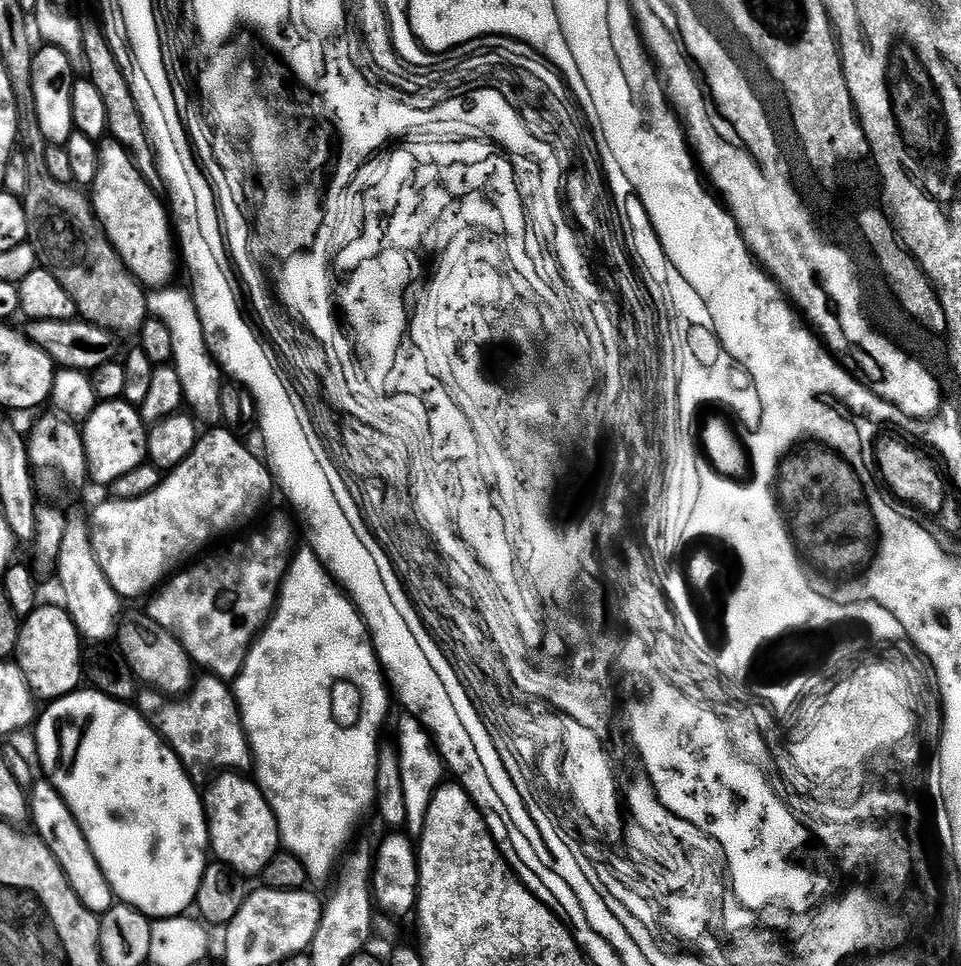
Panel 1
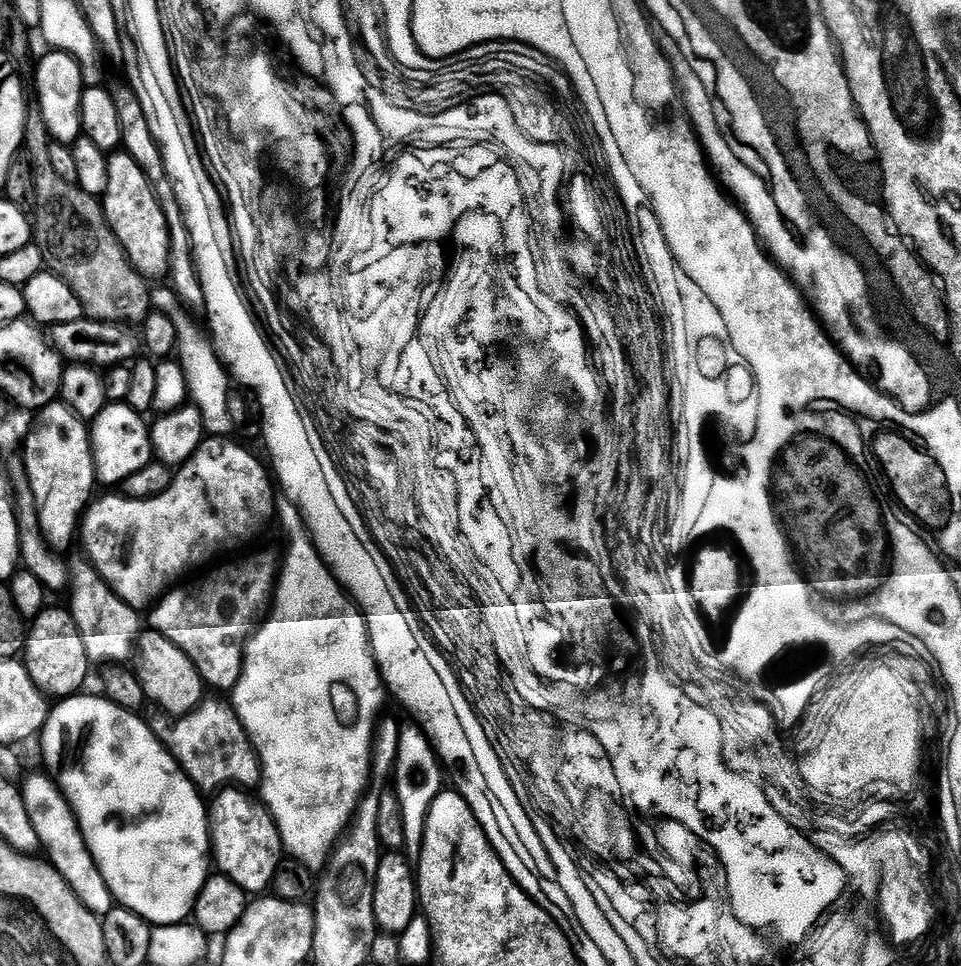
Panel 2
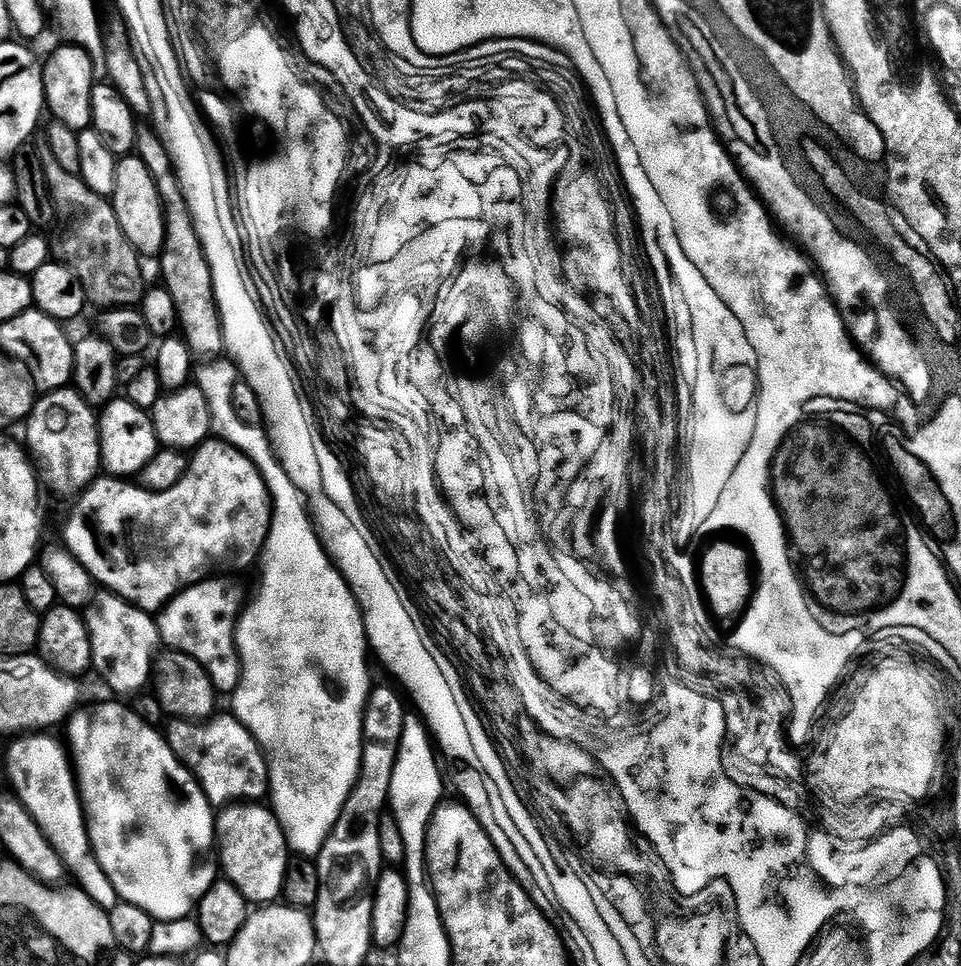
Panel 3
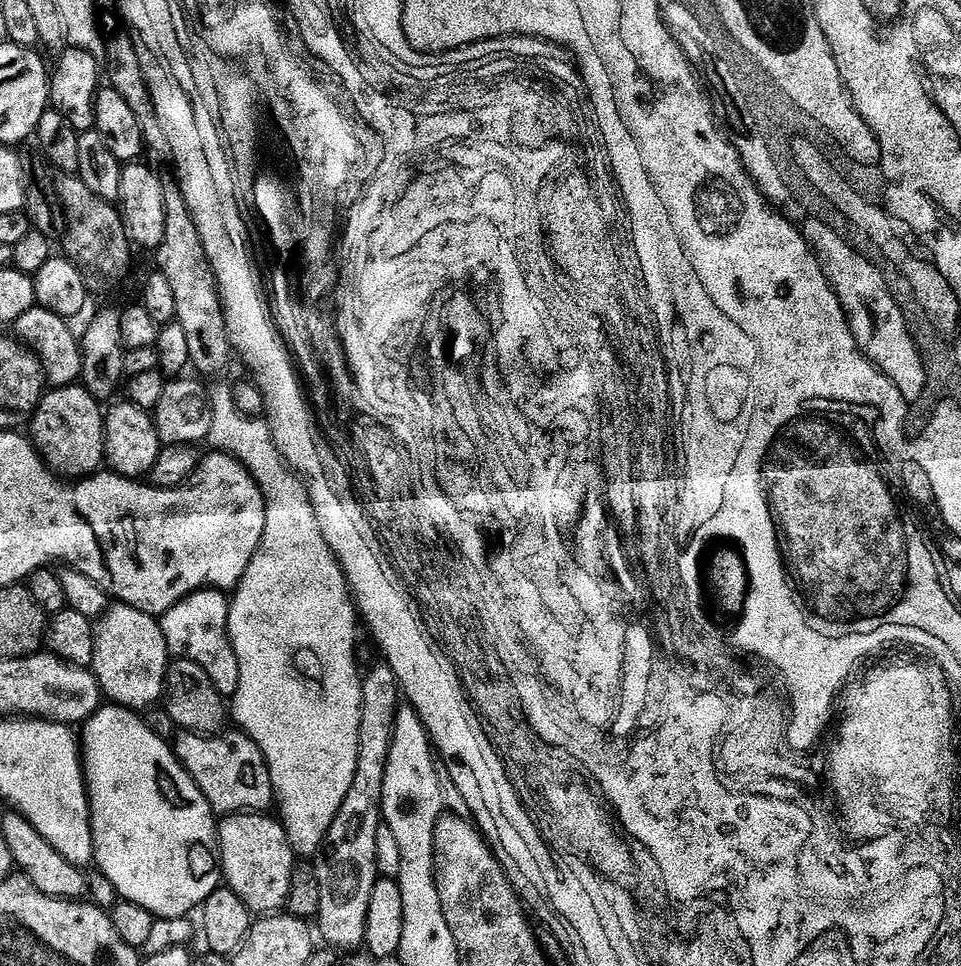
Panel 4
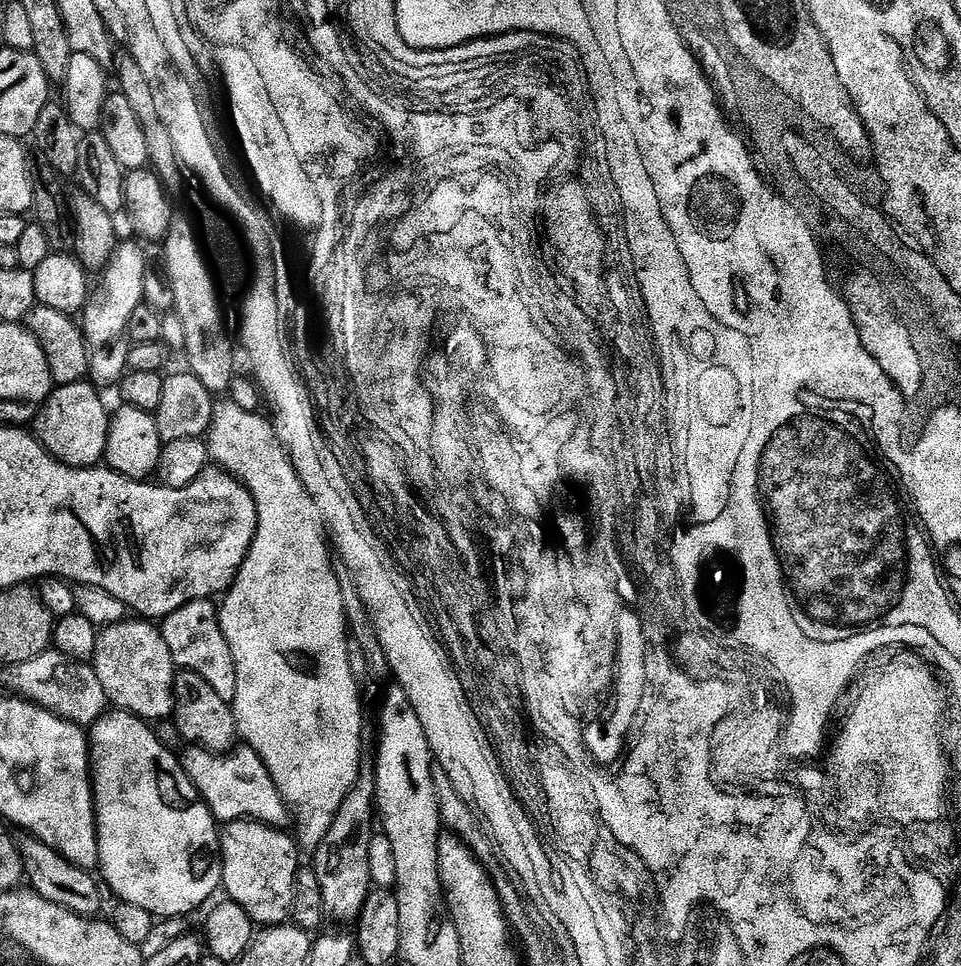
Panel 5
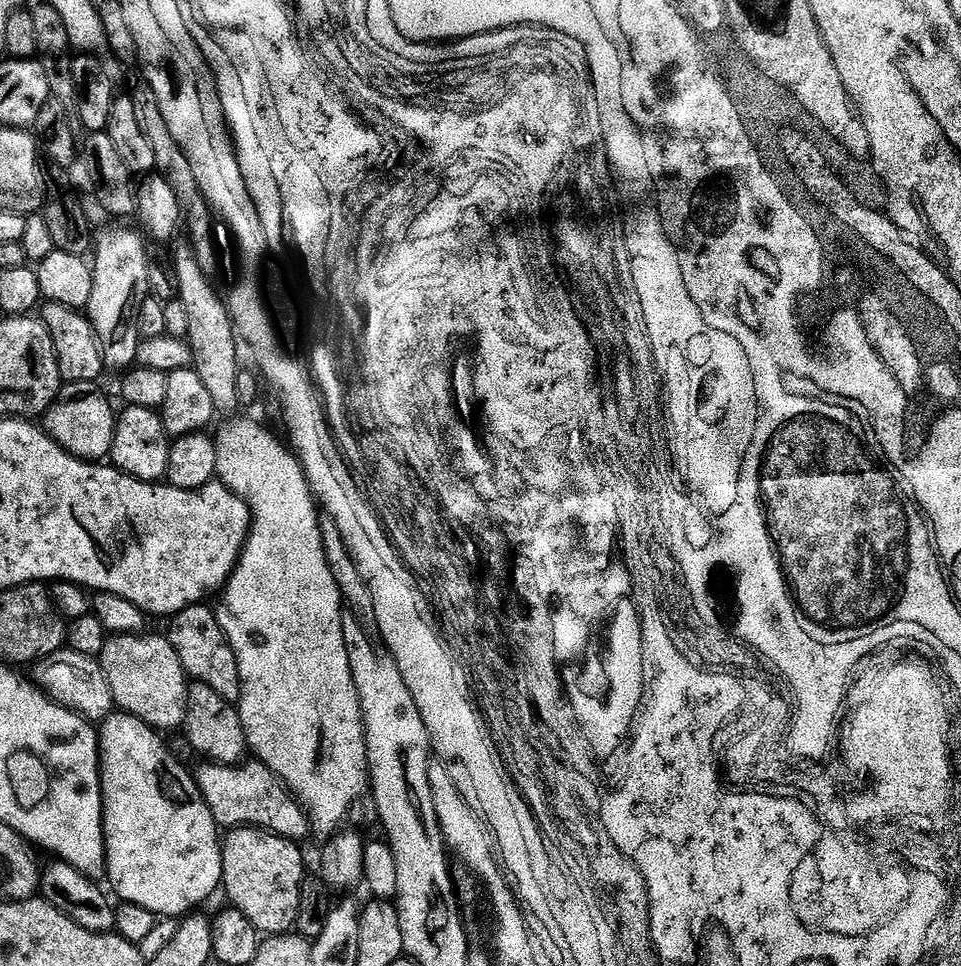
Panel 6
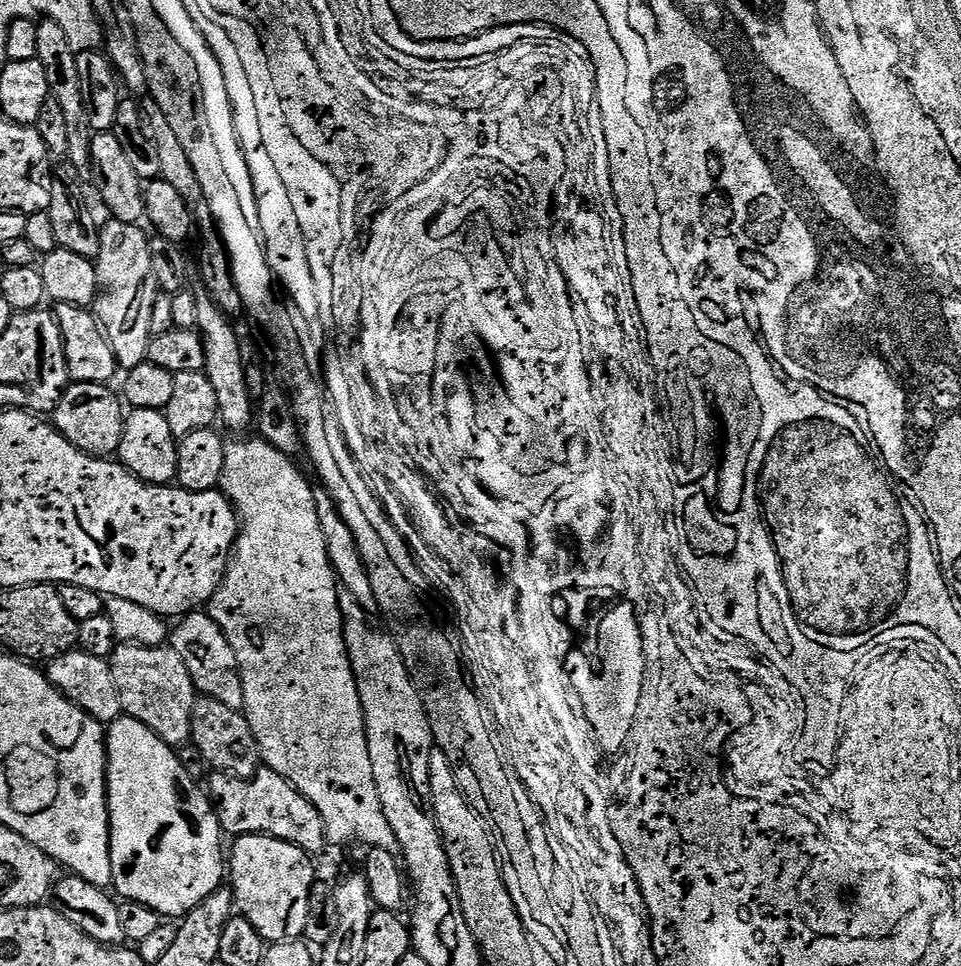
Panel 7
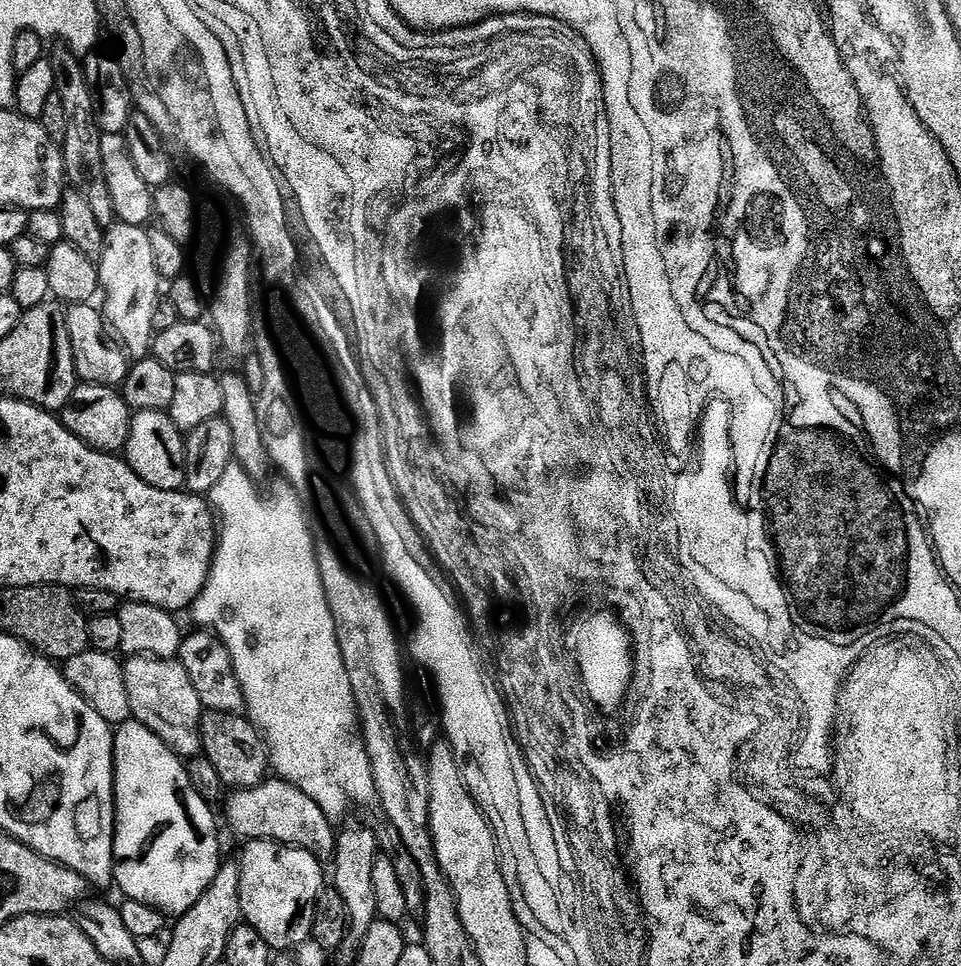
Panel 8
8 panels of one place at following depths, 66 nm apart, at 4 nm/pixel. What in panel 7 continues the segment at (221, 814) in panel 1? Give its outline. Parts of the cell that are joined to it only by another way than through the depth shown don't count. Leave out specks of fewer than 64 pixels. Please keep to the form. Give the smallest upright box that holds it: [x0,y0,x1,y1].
[226,834,314,945]

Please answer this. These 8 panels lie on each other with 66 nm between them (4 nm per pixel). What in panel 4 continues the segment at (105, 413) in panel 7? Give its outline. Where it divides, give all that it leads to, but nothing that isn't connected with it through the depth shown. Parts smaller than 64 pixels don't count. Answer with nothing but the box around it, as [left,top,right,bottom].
[30,383,106,482]

